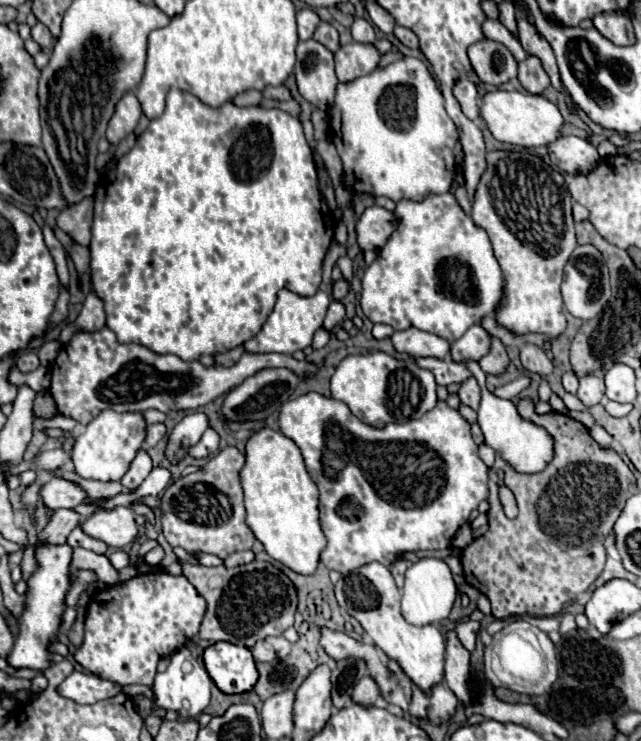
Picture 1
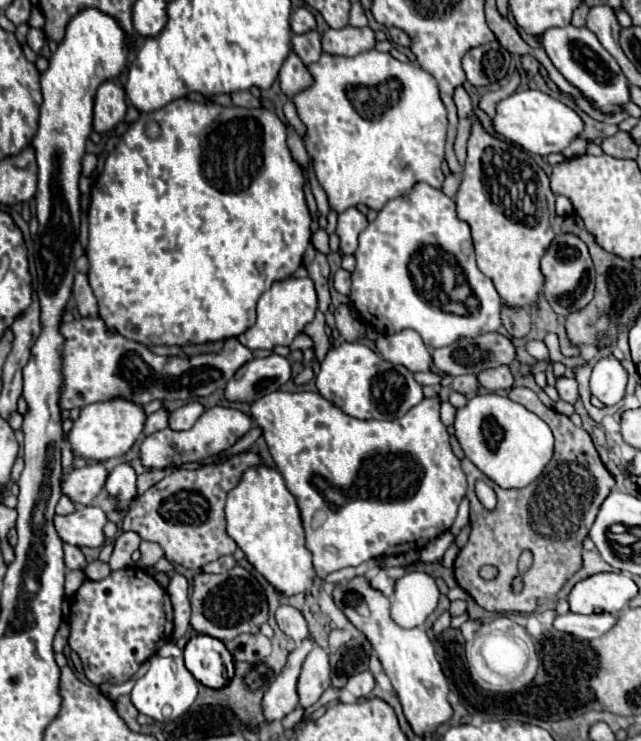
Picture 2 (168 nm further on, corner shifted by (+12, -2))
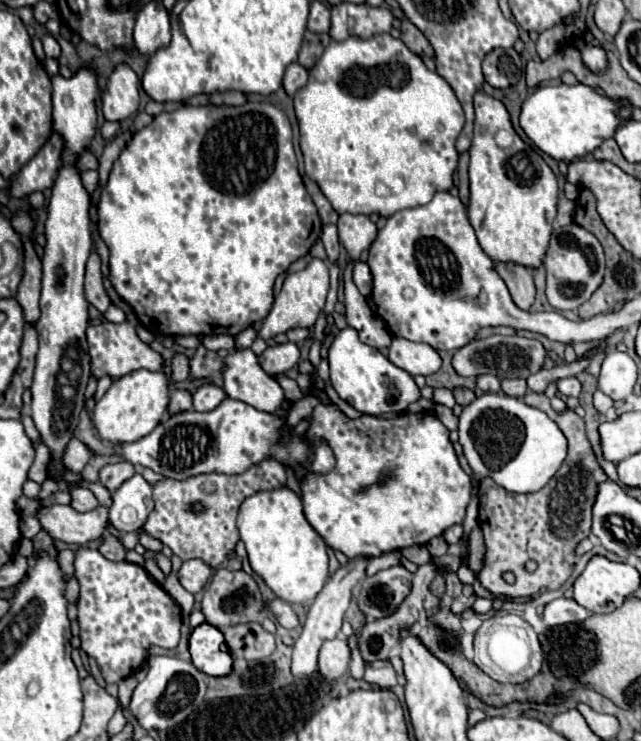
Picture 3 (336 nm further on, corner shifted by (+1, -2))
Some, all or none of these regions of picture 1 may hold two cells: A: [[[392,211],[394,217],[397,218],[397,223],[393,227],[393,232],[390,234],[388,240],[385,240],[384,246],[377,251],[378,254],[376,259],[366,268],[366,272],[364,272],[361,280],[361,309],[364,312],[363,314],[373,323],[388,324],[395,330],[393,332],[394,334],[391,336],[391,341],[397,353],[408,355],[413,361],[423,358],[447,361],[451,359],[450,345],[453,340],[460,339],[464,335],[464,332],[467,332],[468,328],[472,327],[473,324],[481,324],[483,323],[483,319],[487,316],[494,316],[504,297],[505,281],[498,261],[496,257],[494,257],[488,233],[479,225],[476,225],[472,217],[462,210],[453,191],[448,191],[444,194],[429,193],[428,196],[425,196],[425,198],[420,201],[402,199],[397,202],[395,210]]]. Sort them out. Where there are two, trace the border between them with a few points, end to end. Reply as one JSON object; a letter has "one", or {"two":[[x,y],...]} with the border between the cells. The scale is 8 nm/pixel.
{"A":{"two":[[395,331],[411,326],[417,327],[435,333],[450,343]]}}

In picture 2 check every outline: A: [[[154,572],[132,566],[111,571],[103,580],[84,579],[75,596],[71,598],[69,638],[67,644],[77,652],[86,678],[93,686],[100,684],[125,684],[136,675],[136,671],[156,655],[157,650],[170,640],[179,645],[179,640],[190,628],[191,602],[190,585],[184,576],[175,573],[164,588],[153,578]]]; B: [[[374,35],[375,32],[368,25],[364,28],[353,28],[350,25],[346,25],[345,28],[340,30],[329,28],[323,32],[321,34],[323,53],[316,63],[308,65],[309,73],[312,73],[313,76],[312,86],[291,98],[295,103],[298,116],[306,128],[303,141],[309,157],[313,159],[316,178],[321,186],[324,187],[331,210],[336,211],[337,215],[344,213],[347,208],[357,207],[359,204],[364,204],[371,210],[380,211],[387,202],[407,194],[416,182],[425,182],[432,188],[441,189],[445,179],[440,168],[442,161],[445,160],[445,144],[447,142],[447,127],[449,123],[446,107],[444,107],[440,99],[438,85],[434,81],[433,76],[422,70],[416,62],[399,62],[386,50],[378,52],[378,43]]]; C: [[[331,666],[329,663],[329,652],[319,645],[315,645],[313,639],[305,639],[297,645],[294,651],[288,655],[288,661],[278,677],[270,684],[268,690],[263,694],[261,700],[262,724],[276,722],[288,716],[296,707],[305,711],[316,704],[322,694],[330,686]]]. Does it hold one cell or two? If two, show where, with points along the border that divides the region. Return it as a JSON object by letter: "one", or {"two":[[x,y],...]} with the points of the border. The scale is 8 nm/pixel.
{"A":{"two":[[167,588],[166,591],[170,598],[173,615],[171,640]]},"B":{"two":[[376,47],[364,50],[352,57],[323,53]]},"C":{"two":[[315,645],[301,663],[295,685],[297,706]]}}

